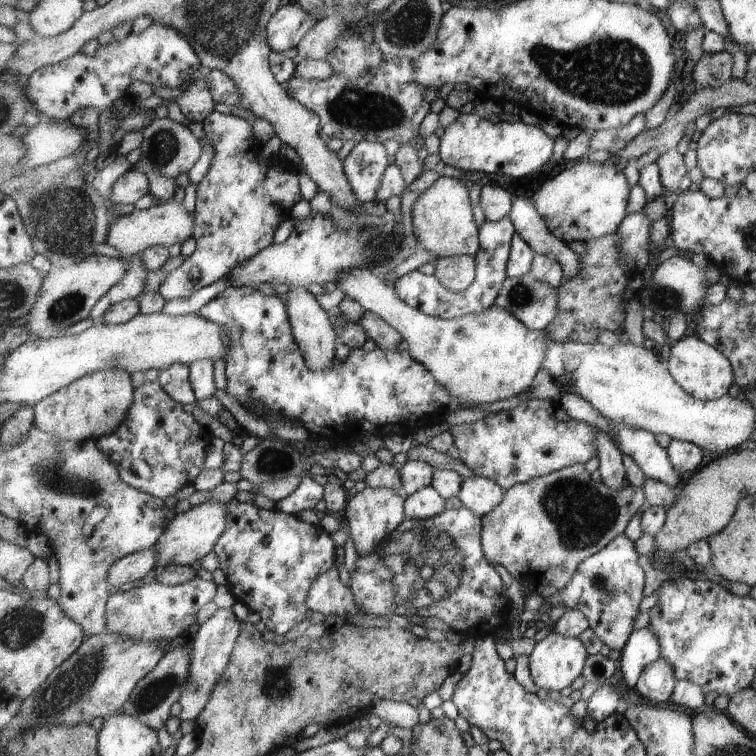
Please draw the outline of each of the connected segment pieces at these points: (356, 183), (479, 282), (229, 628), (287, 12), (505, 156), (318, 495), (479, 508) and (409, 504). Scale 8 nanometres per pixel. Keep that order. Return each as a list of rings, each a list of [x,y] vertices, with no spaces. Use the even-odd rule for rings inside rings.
[[[371,141],[356,143],[344,158],[347,176],[361,202],[376,200],[383,175],[391,162],[393,158],[387,155],[385,146]]]
[[[507,215],[498,221],[485,220],[479,227],[479,232],[481,250],[476,257],[476,279],[466,291],[453,292],[443,285],[435,274],[427,276],[415,269],[393,282],[398,295],[413,308],[442,319],[451,320],[471,313],[481,314],[489,310],[494,305],[495,299],[498,298],[500,290],[503,288],[505,280],[507,280],[508,260],[510,259],[514,236],[518,230],[510,216]]]
[[[217,609],[190,639],[192,644],[190,677],[183,685],[182,695],[179,699],[182,710],[178,717],[181,720],[195,722],[196,718],[209,704],[212,692],[215,690],[220,678],[226,673],[231,662],[230,658],[241,634],[242,626],[243,622],[233,609]]]
[[[296,2],[282,5],[268,24],[266,35],[268,43],[276,53],[297,48],[306,34],[319,20],[305,12]]]
[[[479,111],[459,116],[453,124],[446,126],[440,140],[439,156],[446,169],[481,170],[485,174],[505,174],[511,178],[523,178],[547,164],[555,148],[555,139],[547,136],[537,124],[527,125],[522,121],[493,124],[491,120],[481,118]]]
[[[305,477],[298,489],[275,504],[275,508],[283,509],[285,512],[297,515],[303,510],[312,510],[315,512],[315,506],[324,499],[325,486],[317,484],[311,477]]]
[[[475,475],[463,481],[458,498],[463,506],[484,517],[502,503],[506,491],[497,481]]]
[[[432,485],[406,497],[407,519],[429,520],[445,511],[445,499]]]

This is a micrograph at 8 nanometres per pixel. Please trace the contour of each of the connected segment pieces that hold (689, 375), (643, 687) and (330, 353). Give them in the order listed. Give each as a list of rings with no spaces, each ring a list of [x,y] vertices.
[[[697,335],[684,337],[671,344],[667,363],[671,374],[682,385],[683,390],[702,401],[714,401],[724,397],[735,382],[734,368],[727,356]]]
[[[661,658],[646,667],[634,690],[642,697],[660,703],[670,700],[678,682],[673,665]]]
[[[292,287],[287,293],[286,307],[294,328],[294,339],[306,357],[306,365],[314,371],[331,368],[334,365],[337,344],[340,343],[339,334],[337,329],[331,326],[329,314],[319,306],[317,296],[311,294],[307,287]]]

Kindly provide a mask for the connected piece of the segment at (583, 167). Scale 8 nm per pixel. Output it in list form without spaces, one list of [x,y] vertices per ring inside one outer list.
[[[583,158],[567,168],[531,197],[537,210],[544,216],[549,230],[573,246],[582,246],[599,237],[618,231],[628,215],[631,186],[627,176],[615,164],[591,162]]]

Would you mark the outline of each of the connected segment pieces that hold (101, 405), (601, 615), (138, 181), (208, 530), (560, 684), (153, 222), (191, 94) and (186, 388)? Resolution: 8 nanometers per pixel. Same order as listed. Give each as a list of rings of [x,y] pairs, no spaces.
[[[105,369],[76,380],[35,406],[34,426],[67,441],[97,441],[122,426],[134,406],[131,375],[123,369]]]
[[[619,535],[602,551],[584,560],[571,582],[545,600],[553,607],[563,605],[566,609],[584,612],[606,649],[621,652],[635,630],[635,618],[639,616],[639,606],[645,598],[643,588],[645,570],[639,566],[639,552],[631,540]]]
[[[131,168],[113,186],[110,200],[115,204],[135,204],[149,192],[150,182],[147,174]]]
[[[207,501],[205,504],[191,506],[184,513],[177,513],[176,517],[167,525],[163,536],[154,546],[157,555],[155,570],[167,565],[194,566],[209,552],[213,552],[216,542],[226,530],[228,510],[223,503]]]
[[[551,631],[551,634],[537,644],[530,654],[530,673],[539,688],[549,692],[563,690],[571,686],[585,670],[589,653],[580,637],[566,637]]]
[[[154,201],[148,209],[134,211],[132,214],[119,217],[110,225],[106,243],[120,251],[121,256],[130,257],[141,255],[148,248],[155,245],[171,246],[171,244],[181,245],[192,237],[195,219],[194,214],[189,214],[182,203],[173,201],[163,203]]]
[[[206,78],[197,79],[191,86],[176,99],[176,102],[189,122],[200,122],[215,110],[218,104],[214,101],[213,93]]]
[[[175,363],[165,371],[159,372],[159,382],[166,389],[167,394],[183,404],[196,404],[196,399],[191,381],[190,366],[183,363]]]

